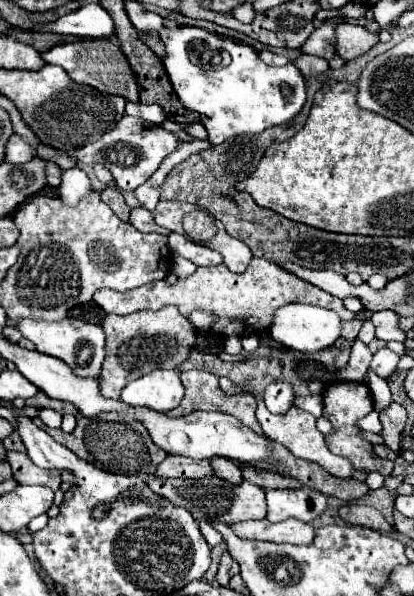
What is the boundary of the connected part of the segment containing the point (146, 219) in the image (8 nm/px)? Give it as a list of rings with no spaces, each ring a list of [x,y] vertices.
[[[138,205],[138,207],[132,209],[132,213],[130,213],[130,225],[134,225],[142,233],[162,233],[162,235],[168,235],[168,231],[164,227],[156,225],[152,213],[148,209],[144,209],[142,205]]]

